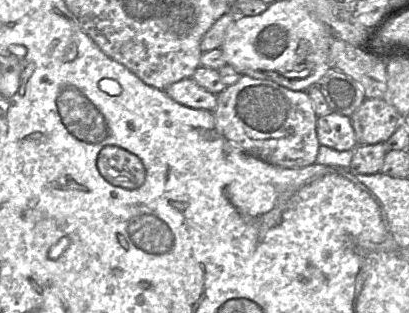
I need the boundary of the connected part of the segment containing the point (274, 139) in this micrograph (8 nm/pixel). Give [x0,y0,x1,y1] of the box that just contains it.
[211,75,320,168]

